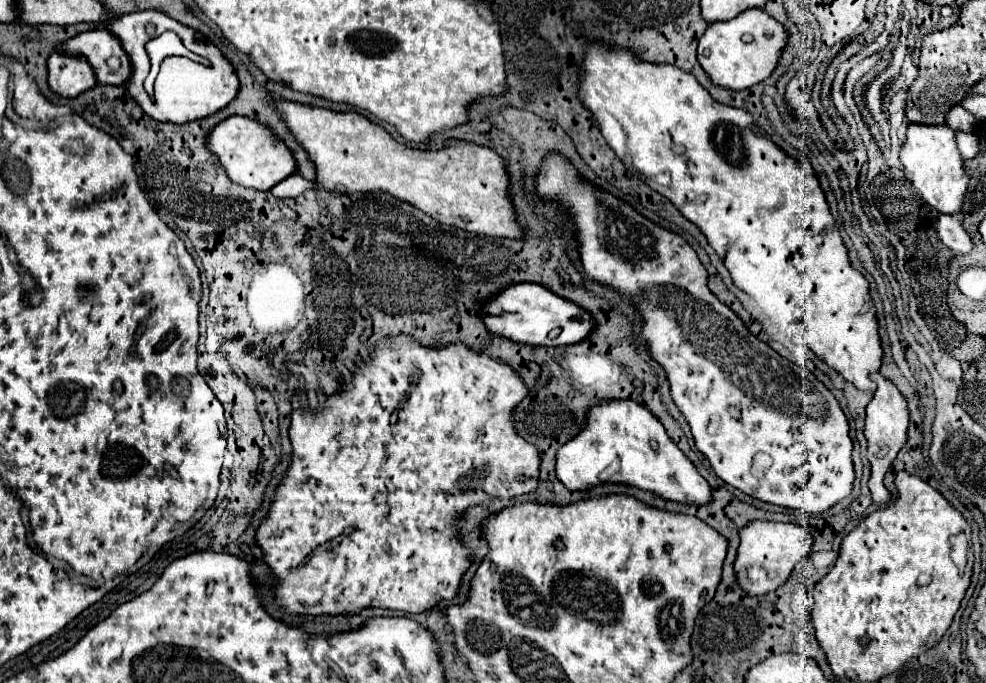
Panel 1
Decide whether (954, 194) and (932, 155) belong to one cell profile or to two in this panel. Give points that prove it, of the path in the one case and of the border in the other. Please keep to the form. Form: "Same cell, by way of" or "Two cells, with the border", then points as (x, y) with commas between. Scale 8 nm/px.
Same cell, by way of (947, 175)

